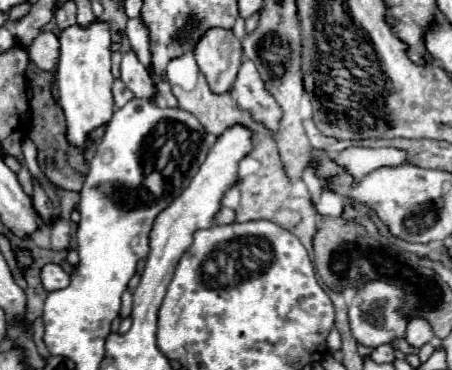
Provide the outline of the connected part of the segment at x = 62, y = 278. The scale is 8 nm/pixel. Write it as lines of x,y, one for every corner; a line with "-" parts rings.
46,264
42,268
42,284
46,290
62,290
70,284
70,274
60,264

